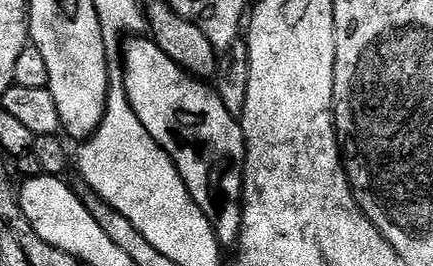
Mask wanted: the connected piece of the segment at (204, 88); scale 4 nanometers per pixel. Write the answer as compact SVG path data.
M128 37L126 41L122 43L121 55L122 54L123 63L121 63L121 69L123 71L123 87L127 89L127 99L133 108L135 118L141 120L141 124L149 132L149 136L153 136L153 140L173 160L173 164L177 168L181 180L186 184L189 193L191 193L192 200L197 204L197 208L201 208L201 212L205 212L205 216L217 236L220 247L234 247L236 243L238 243L240 232L243 230L243 166L247 163L247 145L245 144L245 136L243 135L240 119L234 118L230 112L225 109L225 104L221 104L221 96L215 91L214 85L208 84L206 81L196 78L195 75L187 73L187 71L179 67L169 56L165 56L165 52L161 52L159 45L150 37Z

